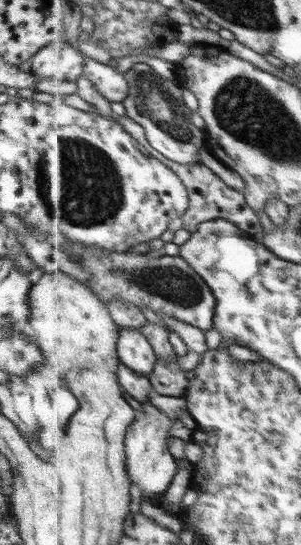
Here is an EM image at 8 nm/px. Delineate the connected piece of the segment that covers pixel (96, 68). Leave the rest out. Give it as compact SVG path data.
M87 59L83 76L91 79L100 93L110 101L122 102L131 93L125 73L120 73L114 66Z

